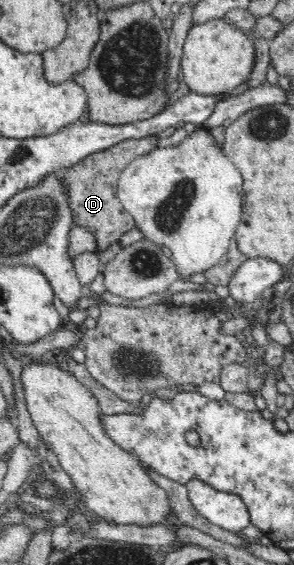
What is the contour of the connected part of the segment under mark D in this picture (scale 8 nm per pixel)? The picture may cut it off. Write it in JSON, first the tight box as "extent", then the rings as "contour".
{"extent":[62,135,159,252],"contour":[[[150,135],[143,139],[128,139],[118,142],[111,148],[85,156],[83,160],[69,167],[62,176],[62,183],[67,189],[73,220],[77,225],[87,227],[95,235],[99,252],[106,251],[108,246],[119,240],[127,230],[136,226],[136,222],[132,220],[130,214],[117,200],[118,190],[109,190],[107,180],[103,180],[103,178],[107,178],[107,168],[119,176],[119,172],[125,170],[125,166],[131,160],[139,158],[143,154],[149,154],[153,148],[157,148],[159,146],[157,140],[158,136]]]}

